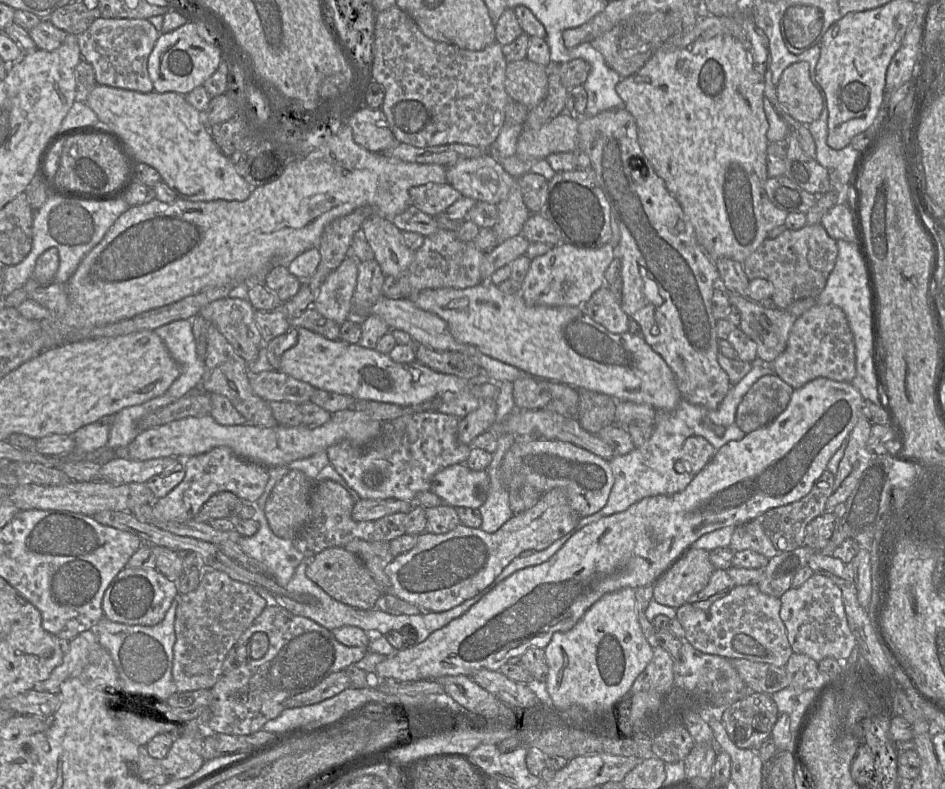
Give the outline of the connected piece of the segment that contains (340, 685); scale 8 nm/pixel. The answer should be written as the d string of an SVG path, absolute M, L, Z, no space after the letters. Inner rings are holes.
M345 670L332 673L309 691L286 700L285 709L317 704L339 694L349 687L351 687L351 679Z

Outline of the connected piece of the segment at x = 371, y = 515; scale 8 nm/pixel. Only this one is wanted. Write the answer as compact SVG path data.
M358 499L351 516L355 521L373 521L395 513L407 514L414 506L411 501L397 499Z

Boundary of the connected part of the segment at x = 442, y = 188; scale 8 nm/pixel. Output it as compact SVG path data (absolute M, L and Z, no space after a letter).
M448 182L427 183L412 187L409 190L409 195L413 206L432 217L443 213L462 197L462 194Z

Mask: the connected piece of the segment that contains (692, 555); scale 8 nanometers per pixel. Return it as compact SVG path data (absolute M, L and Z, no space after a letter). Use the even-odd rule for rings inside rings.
M688 548L653 584L653 599L659 604L679 608L708 583L714 567L710 553Z

